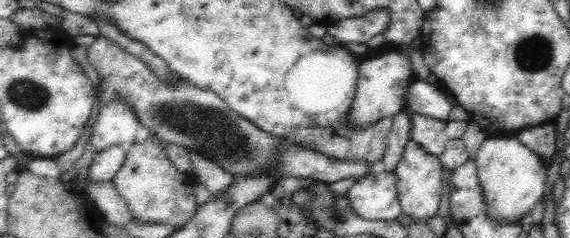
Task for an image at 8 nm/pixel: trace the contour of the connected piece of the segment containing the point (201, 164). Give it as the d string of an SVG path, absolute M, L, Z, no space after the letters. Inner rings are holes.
M200 150L189 151L194 173L198 176L198 182L208 188L210 197L215 198L232 185L234 178L226 169L206 154L206 152L200 152Z

